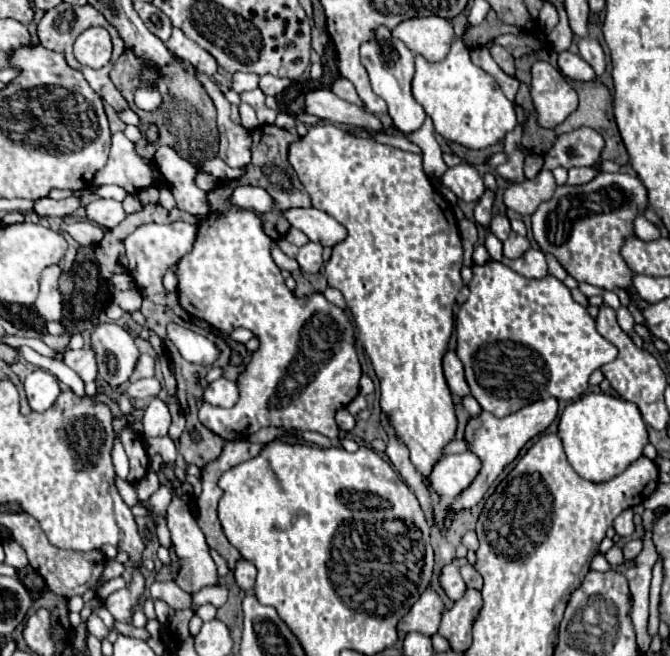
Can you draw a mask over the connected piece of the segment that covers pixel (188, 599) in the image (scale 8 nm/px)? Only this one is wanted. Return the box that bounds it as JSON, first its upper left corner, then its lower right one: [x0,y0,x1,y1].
[149,581,193,609]

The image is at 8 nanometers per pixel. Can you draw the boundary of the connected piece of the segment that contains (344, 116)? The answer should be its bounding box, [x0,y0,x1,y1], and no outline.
[303,89,385,133]

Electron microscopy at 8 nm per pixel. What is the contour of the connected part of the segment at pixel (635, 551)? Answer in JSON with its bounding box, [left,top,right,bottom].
[623,539,643,559]

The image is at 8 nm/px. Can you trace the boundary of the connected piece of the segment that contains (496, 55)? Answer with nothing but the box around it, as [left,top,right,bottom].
[491,45,515,75]

